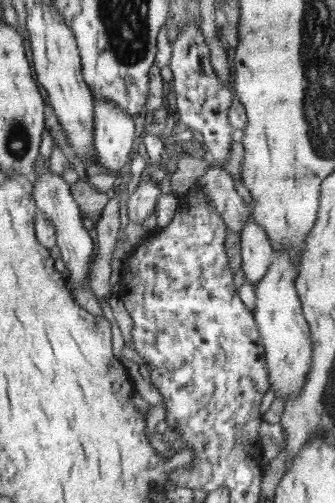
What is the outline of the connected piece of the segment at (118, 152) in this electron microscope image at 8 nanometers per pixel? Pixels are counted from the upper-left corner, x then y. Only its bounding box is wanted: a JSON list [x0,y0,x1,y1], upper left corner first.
[94,98,135,172]

